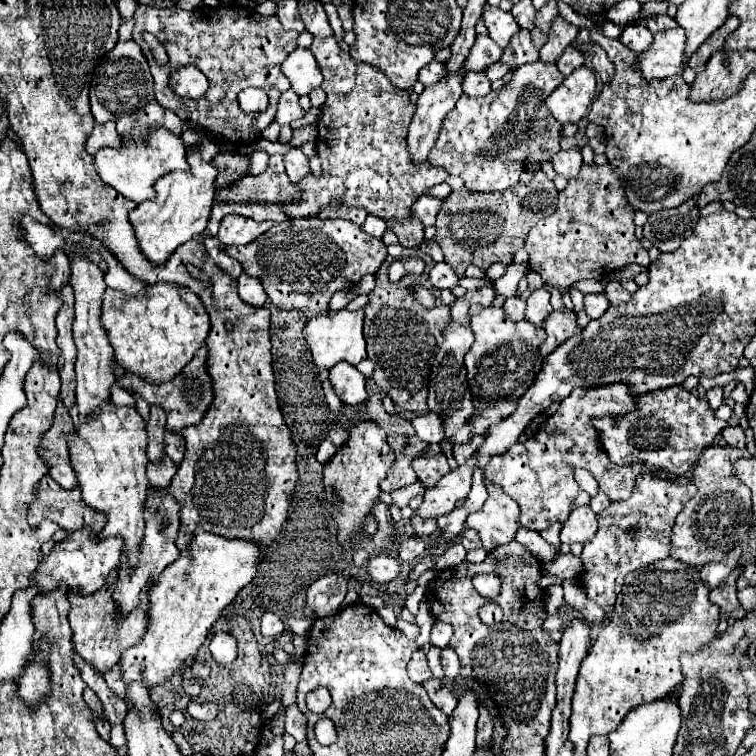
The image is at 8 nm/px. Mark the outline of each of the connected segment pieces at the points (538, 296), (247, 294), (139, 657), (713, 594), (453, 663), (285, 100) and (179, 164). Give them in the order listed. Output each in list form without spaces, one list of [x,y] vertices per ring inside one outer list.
[[[538,288],[534,290],[528,300],[526,300],[528,308],[526,308],[526,320],[536,324],[536,326],[542,326],[546,316],[552,312],[552,306],[550,306],[550,292],[544,290],[544,288]]]
[[[240,274],[238,294],[246,304],[252,304],[252,306],[264,306],[264,302],[266,302],[266,294],[264,294],[260,280],[256,280],[254,276],[248,276],[248,274]]]
[[[196,528],[188,548],[182,550],[178,560],[160,572],[150,588],[148,630],[138,646],[128,648],[120,660],[124,668],[124,682],[164,684],[178,668],[184,666],[186,660],[194,658],[222,610],[256,576],[262,560],[260,552],[262,550],[256,542],[248,542],[244,538],[224,538],[206,532],[204,528]]]
[[[738,562],[738,566],[734,568],[734,572],[730,572],[730,574],[724,578],[726,582],[722,582],[718,588],[710,590],[710,600],[712,600],[716,606],[720,606],[722,614],[730,614],[732,610],[736,610],[736,608],[740,606],[740,602],[738,602],[738,598],[736,598],[736,594],[738,594],[738,590],[736,590],[736,578],[740,576],[740,572],[742,572],[742,564]]]
[[[450,646],[442,648],[442,668],[444,668],[444,674],[448,678],[456,678],[460,674],[460,662],[458,662],[458,656],[452,652]]]
[[[286,90],[282,96],[280,96],[280,102],[278,102],[278,112],[276,112],[276,122],[280,126],[284,124],[290,124],[292,120],[298,120],[302,118],[306,112],[302,110],[302,106],[298,104],[298,94],[294,90]]]
[[[152,126],[144,142],[136,142],[134,138],[122,142],[118,148],[104,146],[94,154],[94,168],[102,182],[118,190],[128,200],[152,200],[154,198],[154,182],[168,172],[174,170],[188,170],[186,162],[186,146],[184,142],[174,136],[170,130],[162,126]]]

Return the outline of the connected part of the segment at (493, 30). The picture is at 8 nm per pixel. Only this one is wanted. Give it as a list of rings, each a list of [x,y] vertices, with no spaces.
[[[484,4],[482,22],[488,28],[488,36],[500,48],[506,48],[510,38],[520,30],[518,22],[514,20],[514,16],[510,12],[502,12],[498,6],[490,6],[490,4]]]

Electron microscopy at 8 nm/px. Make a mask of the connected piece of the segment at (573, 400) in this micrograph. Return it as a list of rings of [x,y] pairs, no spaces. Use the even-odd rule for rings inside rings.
[[[602,386],[596,390],[572,390],[554,416],[550,416],[536,436],[528,438],[524,444],[512,444],[502,456],[490,458],[484,468],[486,480],[498,484],[506,494],[510,494],[520,504],[520,526],[542,532],[550,524],[564,522],[572,510],[572,506],[584,506],[590,502],[590,496],[580,490],[574,480],[574,468],[588,470],[602,492],[614,502],[620,502],[632,494],[632,486],[636,476],[644,470],[640,462],[632,466],[616,466],[608,462],[608,456],[600,450],[600,442],[596,442],[596,430],[592,430],[590,420],[598,416],[620,416],[628,410],[634,410],[634,398],[628,394],[626,386]]]

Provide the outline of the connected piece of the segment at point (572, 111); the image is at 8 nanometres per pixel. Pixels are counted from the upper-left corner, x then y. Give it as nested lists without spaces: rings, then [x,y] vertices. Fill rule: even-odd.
[[[586,66],[574,70],[546,100],[552,116],[560,122],[578,124],[596,96],[596,74]]]

